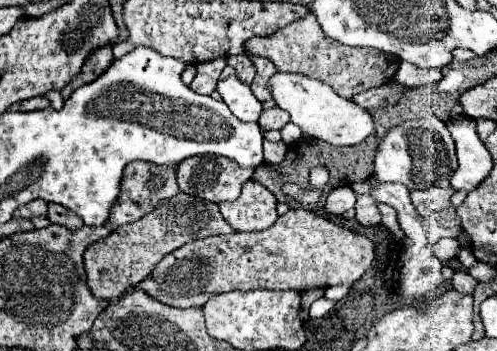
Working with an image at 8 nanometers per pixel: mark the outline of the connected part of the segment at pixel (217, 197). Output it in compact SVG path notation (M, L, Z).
M203 155L203 157L189 157L181 167L177 169L177 183L183 193L201 197L205 201L213 203L223 203L223 201L235 201L241 195L241 187L253 177L255 169L243 169L231 159L225 157L213 157L213 155Z

